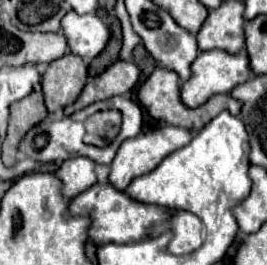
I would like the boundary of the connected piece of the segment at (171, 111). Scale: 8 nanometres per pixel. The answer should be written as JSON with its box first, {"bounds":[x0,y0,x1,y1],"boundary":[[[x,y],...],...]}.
{"bounds":[137,68,241,132],"boundary":[[[155,68],[153,74],[141,84],[141,88],[137,90],[137,98],[139,102],[147,108],[147,112],[151,114],[151,118],[155,120],[161,120],[169,126],[179,126],[179,128],[185,128],[189,132],[199,132],[207,122],[211,122],[211,118],[215,118],[215,114],[219,114],[219,110],[231,110],[231,114],[239,116],[241,112],[241,102],[231,98],[229,94],[217,94],[213,96],[209,102],[205,102],[203,106],[199,108],[187,108],[181,98],[179,98],[179,76],[171,70],[165,70],[165,68]]]}

